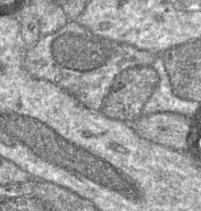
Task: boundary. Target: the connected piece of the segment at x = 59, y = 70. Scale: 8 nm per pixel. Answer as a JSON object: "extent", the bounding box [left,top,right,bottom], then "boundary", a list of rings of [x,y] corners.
{"extent":[24,20,160,111],"boundary":[[[70,20],[61,29],[26,48],[24,66],[34,78],[48,80],[69,92],[88,109],[100,111],[119,73],[130,67],[152,66],[157,55],[160,54],[99,37]]]}

